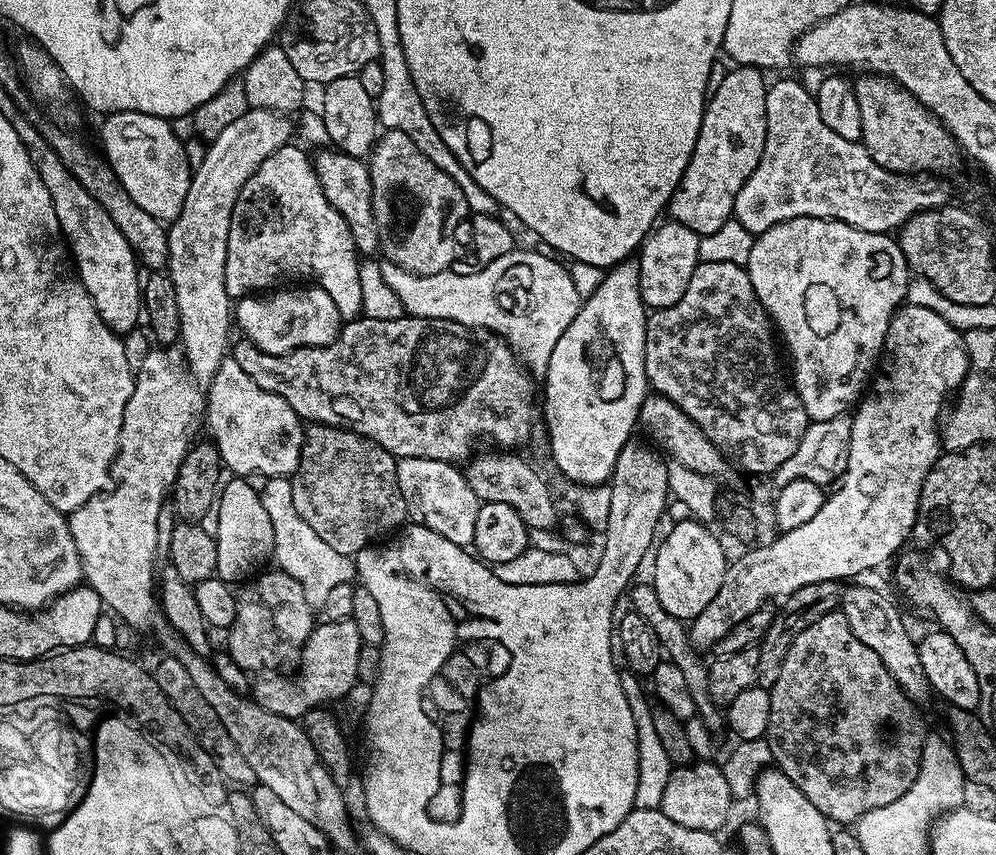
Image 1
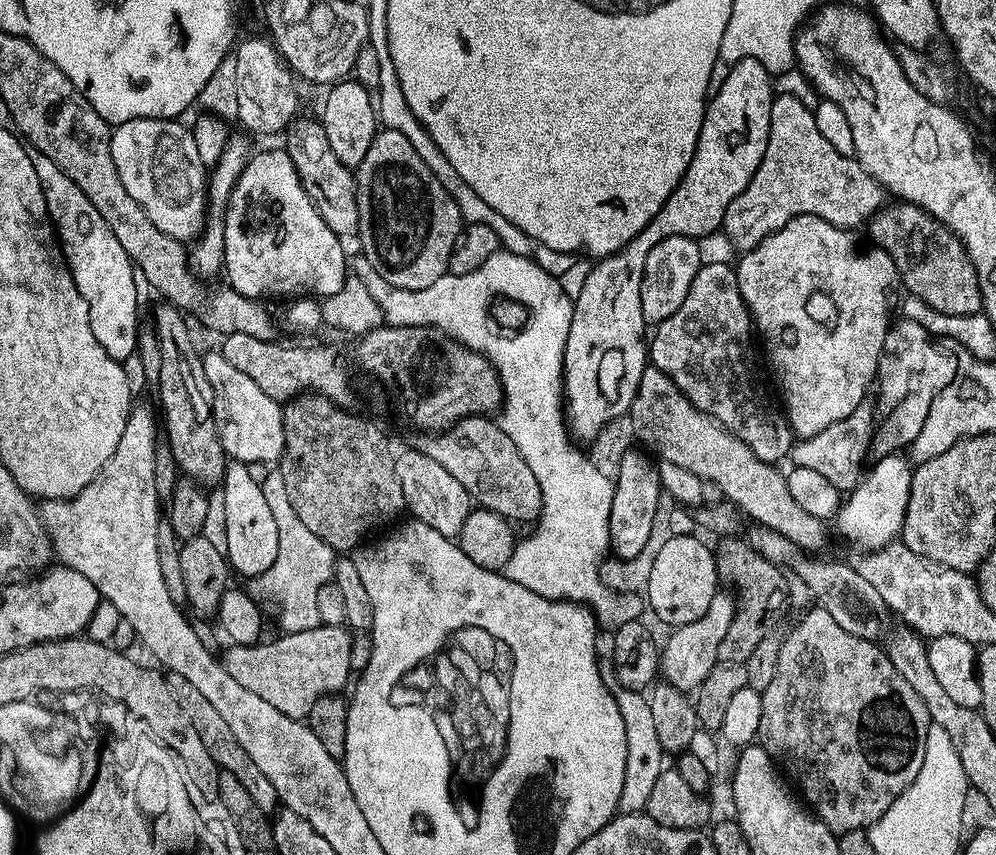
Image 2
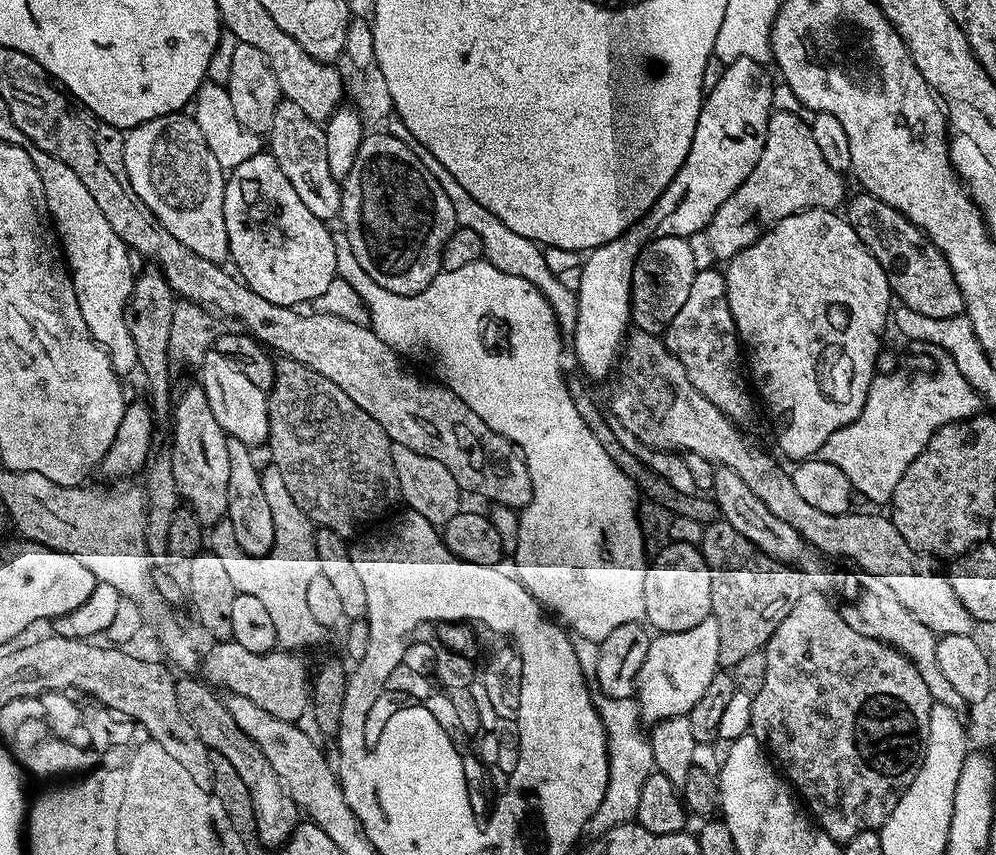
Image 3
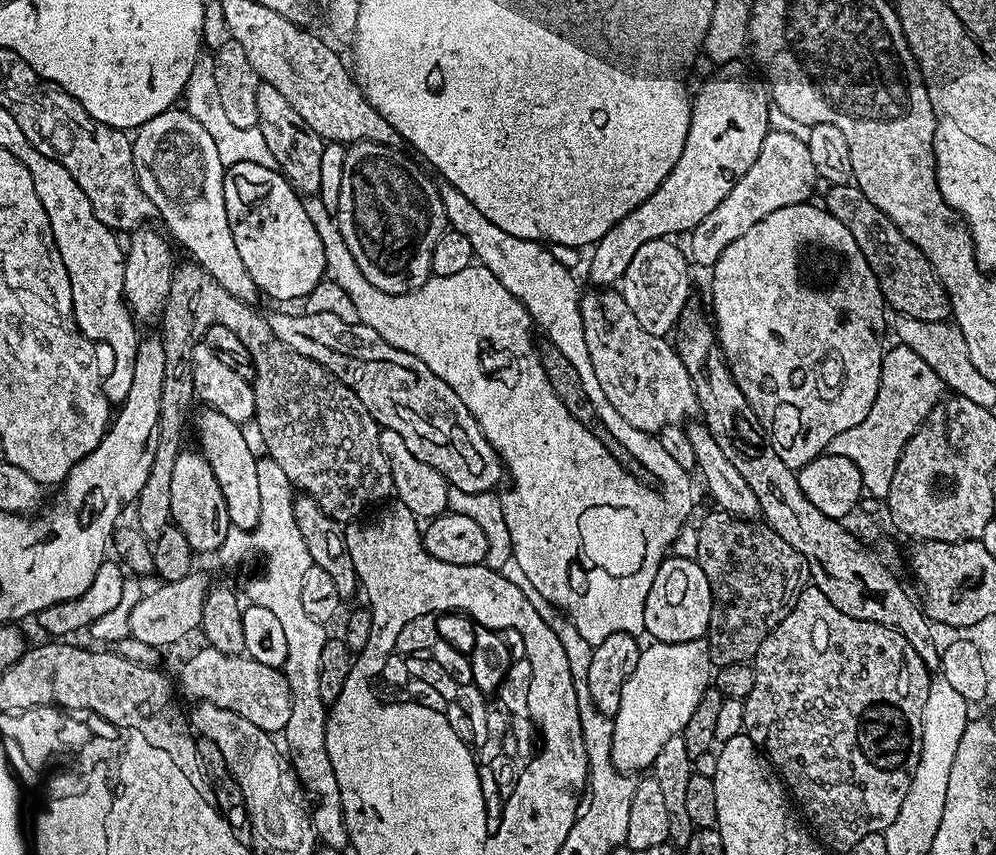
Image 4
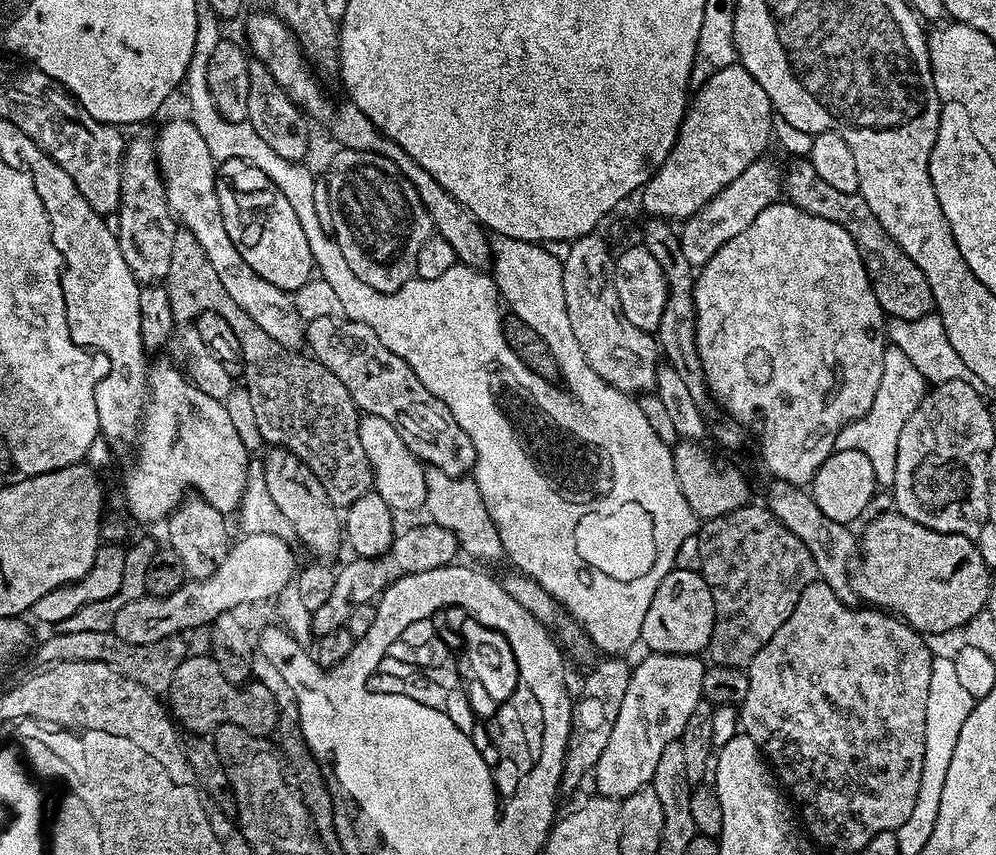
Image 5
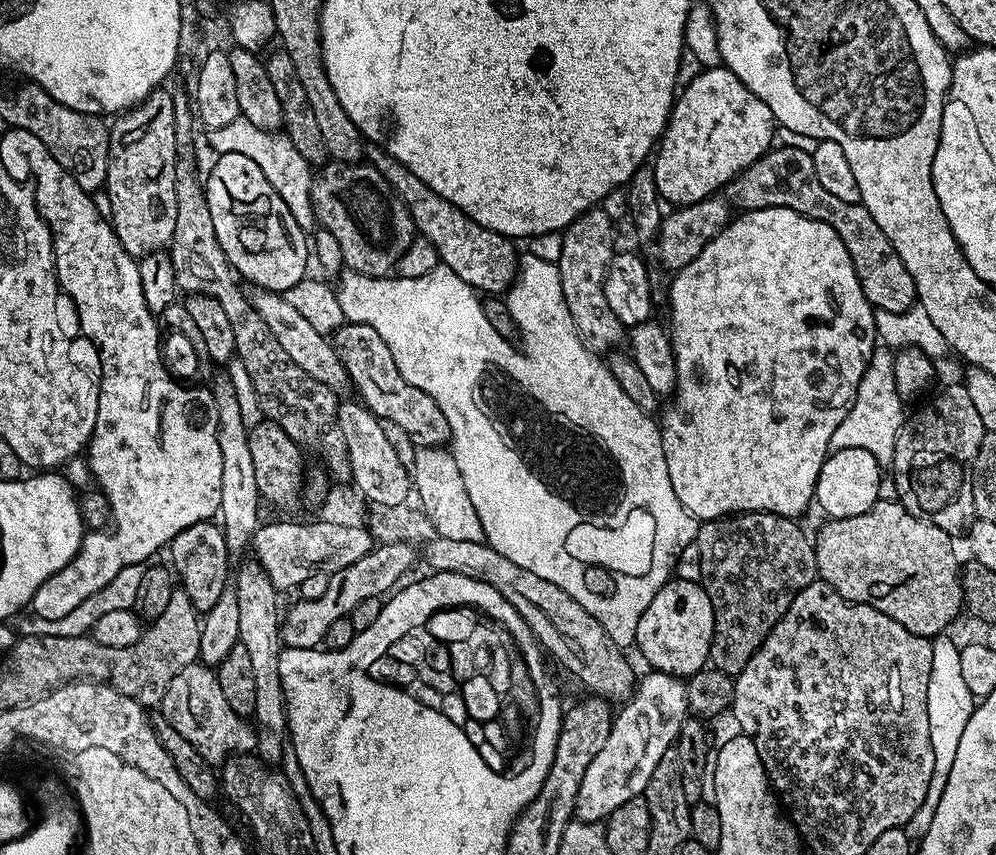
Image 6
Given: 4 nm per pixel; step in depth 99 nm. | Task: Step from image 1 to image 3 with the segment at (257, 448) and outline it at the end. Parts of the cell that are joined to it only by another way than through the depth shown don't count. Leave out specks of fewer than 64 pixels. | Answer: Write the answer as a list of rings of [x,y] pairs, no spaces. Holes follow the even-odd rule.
[[[210,350],[204,355],[204,360],[198,366],[198,383],[204,389],[210,402],[210,410],[214,418],[218,418],[218,426],[222,426],[225,436],[247,444],[263,444],[269,434],[268,397],[238,366],[234,366],[222,354]]]

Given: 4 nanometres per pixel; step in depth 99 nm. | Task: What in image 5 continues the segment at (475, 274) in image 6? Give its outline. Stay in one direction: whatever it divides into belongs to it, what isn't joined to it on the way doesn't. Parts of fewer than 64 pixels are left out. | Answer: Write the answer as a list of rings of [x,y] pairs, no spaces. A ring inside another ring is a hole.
[[[271,11],[268,12],[256,12],[247,18],[246,38],[251,55],[262,61],[266,70],[270,70],[270,74],[274,74],[274,82],[278,82],[278,86],[282,86],[282,90],[286,90],[286,94],[295,102],[296,107],[304,113],[305,117],[311,118],[313,121],[315,121],[314,119],[329,119],[328,128],[332,131],[332,136],[337,140],[340,148],[362,150],[370,154],[382,154],[382,158],[390,158],[390,162],[394,162],[394,166],[398,166],[398,170],[402,170],[402,174],[411,182],[414,190],[418,190],[418,198],[422,202],[422,206],[426,206],[432,219],[435,235],[446,238],[446,242],[450,242],[450,250],[454,250],[457,261],[465,264],[467,268],[487,269],[492,263],[492,246],[489,233],[484,225],[479,220],[475,220],[469,214],[468,209],[462,207],[436,179],[430,174],[426,174],[426,170],[422,170],[422,166],[418,166],[418,162],[414,162],[414,158],[410,158],[410,154],[406,154],[406,150],[402,150],[402,146],[398,146],[389,136],[380,133],[374,126],[374,122],[370,122],[370,118],[366,118],[366,114],[362,114],[362,110],[358,110],[358,106],[354,106],[350,102],[343,102],[344,104],[337,106],[336,113],[332,116],[332,104],[328,101],[323,86],[320,85],[323,83],[318,79],[312,65],[304,56],[294,34],[279,16]]]

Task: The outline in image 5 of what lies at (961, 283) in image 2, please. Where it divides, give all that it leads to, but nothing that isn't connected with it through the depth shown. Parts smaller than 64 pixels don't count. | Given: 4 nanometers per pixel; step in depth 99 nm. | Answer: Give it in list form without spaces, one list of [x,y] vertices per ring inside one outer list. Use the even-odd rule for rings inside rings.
[[[792,158],[787,161],[782,172],[782,192],[787,203],[806,210],[806,214],[814,214],[818,218],[826,218],[830,222],[838,222],[854,238],[854,246],[858,246],[858,254],[866,266],[866,274],[870,286],[874,290],[874,298],[878,298],[878,306],[885,317],[894,320],[913,320],[923,316],[931,316],[934,312],[930,282],[926,282],[926,274],[910,262],[910,258],[886,234],[882,222],[874,218],[874,210],[866,206],[859,192],[843,192],[834,190],[834,186],[822,182],[818,178],[818,170],[814,170],[811,159]]]

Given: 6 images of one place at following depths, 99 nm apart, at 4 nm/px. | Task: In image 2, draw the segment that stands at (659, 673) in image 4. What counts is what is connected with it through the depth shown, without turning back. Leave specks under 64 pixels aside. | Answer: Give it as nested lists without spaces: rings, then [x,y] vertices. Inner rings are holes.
[[[717,590],[710,602],[710,610],[706,610],[698,622],[686,622],[686,626],[669,631],[668,641],[665,644],[663,641],[660,648],[660,672],[665,681],[687,694],[699,688],[706,674],[710,674],[718,663],[718,646],[734,618],[736,603],[731,591]]]

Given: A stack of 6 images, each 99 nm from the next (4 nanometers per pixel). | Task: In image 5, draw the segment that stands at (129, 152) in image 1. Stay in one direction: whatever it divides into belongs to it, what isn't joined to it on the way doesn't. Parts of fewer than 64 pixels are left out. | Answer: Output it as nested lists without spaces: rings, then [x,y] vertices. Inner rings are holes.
[[[181,118],[181,120],[172,120],[169,124],[162,125],[160,133],[154,136],[154,143],[156,145],[156,165],[159,166],[160,177],[164,180],[164,189],[170,210],[177,221],[187,231],[192,232],[194,238],[198,238],[202,250],[206,250],[206,258],[210,258],[210,266],[214,266],[214,270],[218,273],[218,278],[221,280],[226,294],[230,294],[230,298],[234,298],[234,302],[238,302],[238,306],[242,306],[242,310],[246,310],[246,314],[250,314],[250,318],[254,318],[254,322],[258,322],[258,326],[262,326],[262,330],[266,330],[266,334],[270,334],[270,338],[274,338],[274,342],[293,350],[299,349],[306,340],[306,321],[300,309],[296,307],[295,299],[278,286],[274,286],[274,282],[266,282],[266,278],[254,274],[254,270],[250,270],[250,266],[246,266],[246,258],[242,258],[242,254],[238,254],[238,246],[234,246],[234,242],[230,242],[230,234],[226,234],[226,226],[222,222],[222,210],[218,206],[218,194],[216,193],[218,161],[210,154],[202,134],[198,134],[198,130],[192,125],[191,120]]]

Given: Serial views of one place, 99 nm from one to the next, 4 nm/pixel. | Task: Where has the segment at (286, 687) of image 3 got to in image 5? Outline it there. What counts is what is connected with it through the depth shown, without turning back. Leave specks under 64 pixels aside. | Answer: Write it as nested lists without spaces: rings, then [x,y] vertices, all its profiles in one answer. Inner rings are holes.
[[[189,654],[174,670],[172,684],[166,693],[166,704],[181,729],[192,734],[211,733],[219,724],[242,726],[255,736],[271,737],[276,731],[278,703],[272,692],[264,684],[247,682],[241,685],[231,684],[222,676],[218,662],[211,655],[195,656]]]

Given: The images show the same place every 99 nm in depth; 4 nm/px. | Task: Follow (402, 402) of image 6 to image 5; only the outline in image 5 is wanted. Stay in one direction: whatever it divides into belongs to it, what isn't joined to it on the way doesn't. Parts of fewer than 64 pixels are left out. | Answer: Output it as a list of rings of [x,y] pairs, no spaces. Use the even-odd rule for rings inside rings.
[[[344,316],[314,318],[306,324],[306,348],[319,364],[338,378],[338,382],[342,382],[342,386],[346,386],[346,390],[350,390],[350,398],[354,398],[361,413],[386,418],[386,422],[398,430],[402,442],[406,442],[425,465],[457,478],[467,477],[475,469],[476,451],[470,434],[454,422],[454,414],[450,414],[446,402],[430,394],[430,390],[418,382],[418,374],[384,345],[370,326]]]

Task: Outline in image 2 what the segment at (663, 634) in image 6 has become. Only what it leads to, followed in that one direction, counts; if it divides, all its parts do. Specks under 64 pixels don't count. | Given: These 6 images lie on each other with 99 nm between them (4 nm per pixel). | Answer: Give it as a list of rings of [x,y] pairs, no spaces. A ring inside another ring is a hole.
[[[693,534],[690,536],[672,536],[666,546],[663,546],[662,550],[659,551],[658,556],[654,558],[654,567],[651,569],[650,580],[648,582],[648,587],[646,589],[646,599],[647,607],[652,607],[652,612],[661,620],[662,623],[668,624],[672,628],[681,628],[686,626],[686,622],[698,622],[698,618],[702,618],[702,614],[706,614],[706,610],[710,610],[710,602],[714,598],[714,594],[718,590],[718,581],[716,578],[716,558],[711,547],[707,548],[702,541],[699,540],[699,535]]]

